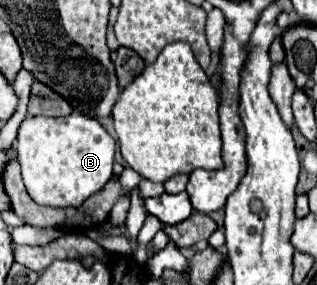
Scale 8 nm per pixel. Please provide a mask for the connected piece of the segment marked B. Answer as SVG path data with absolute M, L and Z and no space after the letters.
M72 112L64 118L26 116L18 130L16 150L32 200L42 206L80 206L110 180L116 142L96 118Z

